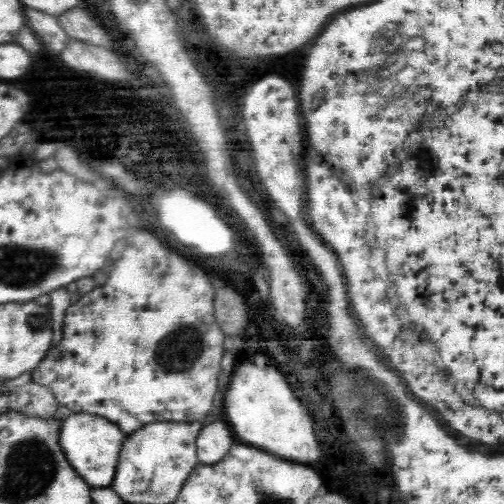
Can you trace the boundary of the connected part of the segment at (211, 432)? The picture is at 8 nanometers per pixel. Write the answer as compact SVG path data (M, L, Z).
M214 422L205 424L197 436L198 463L214 465L222 460L230 450L234 438L228 424Z

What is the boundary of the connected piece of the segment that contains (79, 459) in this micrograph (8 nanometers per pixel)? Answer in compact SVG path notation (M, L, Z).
M72 413L72 416L60 423L59 443L62 453L65 454L66 460L73 466L74 471L92 489L111 487L116 474L121 448L128 435L123 433L121 428L114 424L113 421L106 420L93 413Z

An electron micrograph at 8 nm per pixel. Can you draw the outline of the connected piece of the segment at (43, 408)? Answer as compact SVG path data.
M30 381L16 387L10 394L9 408L38 417L54 417L59 402L54 393L45 385Z

